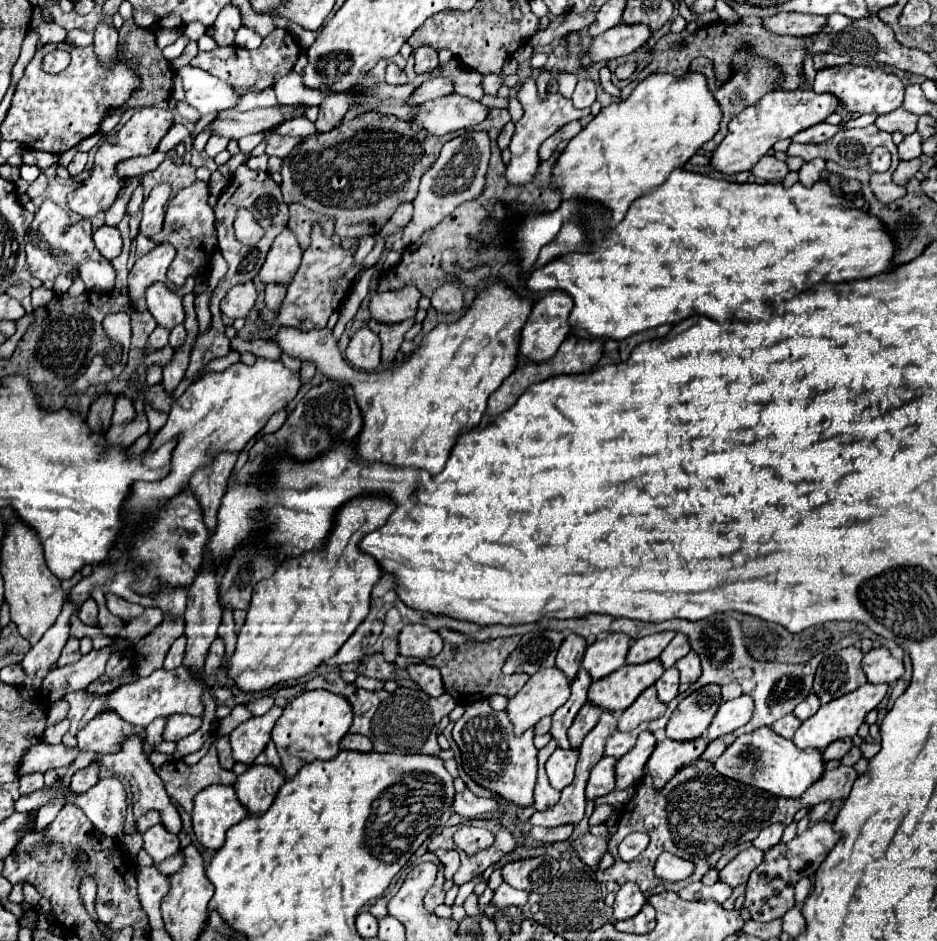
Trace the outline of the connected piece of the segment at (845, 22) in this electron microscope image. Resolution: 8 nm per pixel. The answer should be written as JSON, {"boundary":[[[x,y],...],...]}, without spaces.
{"boundary":[[[835,13],[828,16],[828,23],[825,28],[823,28],[822,32],[826,34],[831,34],[831,32],[840,32],[844,30],[849,24],[852,24],[853,20],[843,16],[841,14]]]}

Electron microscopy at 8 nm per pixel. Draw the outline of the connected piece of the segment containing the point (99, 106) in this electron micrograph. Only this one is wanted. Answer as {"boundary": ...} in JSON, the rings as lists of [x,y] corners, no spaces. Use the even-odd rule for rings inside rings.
{"boundary":[[[67,42],[41,46],[33,60],[27,64],[23,78],[17,84],[9,114],[1,124],[1,140],[21,142],[29,150],[43,150],[51,154],[63,154],[75,148],[81,140],[99,132],[101,122],[117,108],[121,108],[127,98],[139,90],[139,76],[123,60],[115,68],[107,68],[95,58],[93,46],[77,48]],[[69,48],[71,64],[59,74],[47,74],[41,70],[41,60],[49,50]]]}

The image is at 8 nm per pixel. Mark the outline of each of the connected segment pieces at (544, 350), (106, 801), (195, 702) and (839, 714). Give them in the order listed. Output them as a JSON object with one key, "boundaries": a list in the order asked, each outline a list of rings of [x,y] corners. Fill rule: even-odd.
{"boundaries":[[[[547,292],[531,310],[523,332],[519,352],[531,362],[545,362],[569,334],[569,312],[573,298],[563,292]]],[[[105,778],[99,780],[85,794],[69,794],[69,802],[79,806],[95,830],[119,840],[123,836],[125,822],[125,790],[119,780]]],[[[183,666],[175,670],[155,670],[149,678],[137,678],[131,684],[123,684],[121,688],[113,690],[103,708],[105,712],[115,712],[119,714],[121,720],[145,728],[159,716],[173,716],[173,714],[191,714],[191,716],[201,716],[203,714],[203,704],[201,704],[201,694],[205,690],[203,680],[193,678]]],[[[863,684],[861,688],[857,688],[855,692],[849,692],[847,696],[835,698],[829,704],[821,706],[819,712],[815,716],[811,716],[809,720],[805,720],[799,730],[793,736],[793,742],[797,748],[817,748],[817,750],[825,750],[831,742],[839,740],[839,738],[853,738],[859,730],[859,726],[865,722],[865,716],[877,708],[877,704],[885,698],[887,694],[887,684]]]]}

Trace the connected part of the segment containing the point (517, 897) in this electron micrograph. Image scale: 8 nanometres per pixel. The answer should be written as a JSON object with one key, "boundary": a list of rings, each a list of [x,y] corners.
{"boundary":[[[505,882],[501,884],[501,908],[507,908],[507,906],[523,906],[529,898],[529,892],[523,892],[523,890],[515,890],[511,886],[507,886]]]}

